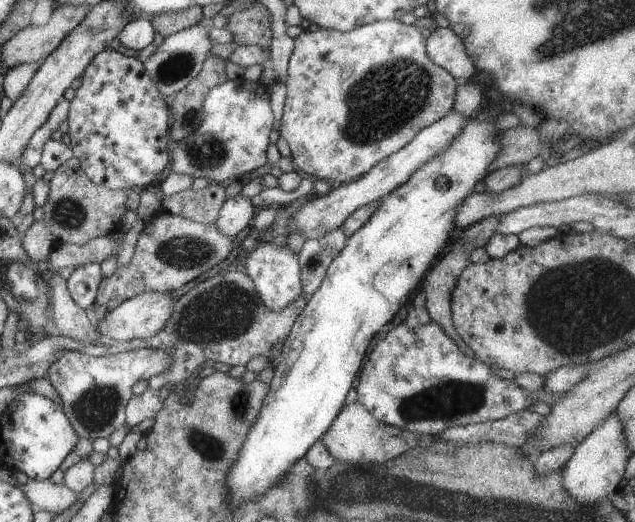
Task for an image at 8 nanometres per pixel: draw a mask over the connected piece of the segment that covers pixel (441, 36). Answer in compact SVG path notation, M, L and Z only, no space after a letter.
M435 26L433 33L426 39L425 52L434 65L447 71L459 83L467 83L477 72L466 55L461 39L449 28Z

